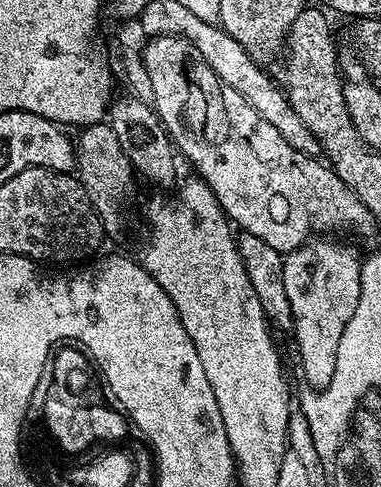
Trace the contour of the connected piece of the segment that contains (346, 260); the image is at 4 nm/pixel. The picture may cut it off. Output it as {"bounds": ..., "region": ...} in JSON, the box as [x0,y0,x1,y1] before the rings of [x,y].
{"bounds":[283,237,361,389],"region":[[[319,237],[308,241],[295,251],[286,252],[283,261],[285,277],[285,297],[289,297],[291,321],[295,347],[299,350],[299,363],[303,366],[303,379],[311,389],[322,389],[333,381],[333,373],[337,369],[337,345],[341,345],[341,333],[345,333],[345,325],[349,325],[349,317],[353,317],[353,309],[357,309],[357,301],[361,293],[361,259],[355,256],[351,247],[342,247],[339,243],[326,243],[326,238]]]}

